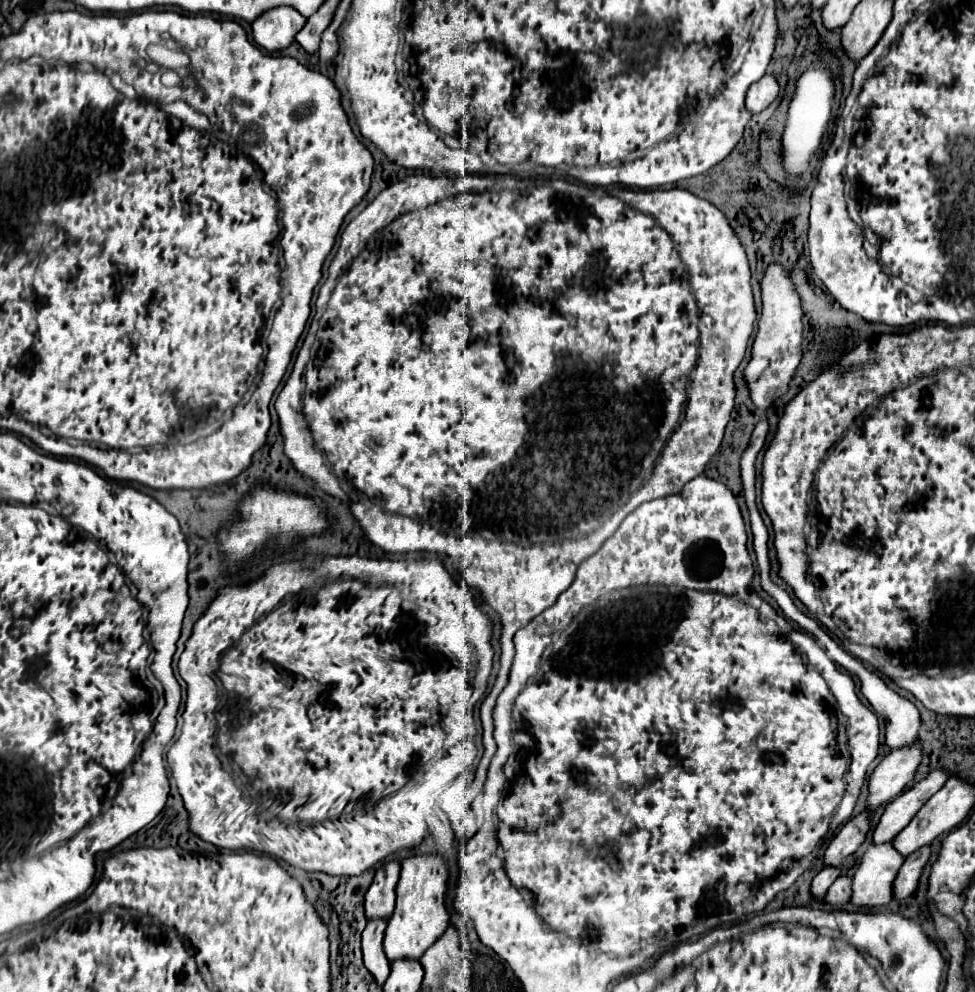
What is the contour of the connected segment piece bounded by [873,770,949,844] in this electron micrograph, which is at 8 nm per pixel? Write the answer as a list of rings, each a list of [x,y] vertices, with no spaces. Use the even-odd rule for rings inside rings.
[[[933,770],[925,780],[917,782],[913,788],[909,788],[891,804],[887,804],[879,824],[873,830],[873,842],[891,842],[897,836],[897,832],[901,832],[911,822],[919,808],[947,782],[947,776],[949,774],[945,770]]]

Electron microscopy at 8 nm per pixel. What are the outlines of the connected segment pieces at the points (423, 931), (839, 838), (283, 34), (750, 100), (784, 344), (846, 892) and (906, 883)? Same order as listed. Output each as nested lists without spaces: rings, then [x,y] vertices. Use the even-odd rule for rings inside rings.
[[[437,854],[411,856],[401,862],[401,878],[397,884],[397,906],[387,922],[383,952],[389,962],[395,960],[419,960],[429,946],[449,926],[449,914],[445,908],[445,888],[447,888],[447,866]]]
[[[861,812],[841,828],[841,832],[831,840],[831,844],[825,850],[825,858],[823,858],[825,866],[839,868],[847,856],[857,852],[869,830],[869,818],[871,816],[867,816],[867,812]]]
[[[273,8],[253,22],[253,38],[261,48],[275,52],[287,48],[295,40],[295,34],[303,28],[305,22],[307,20],[299,16],[295,8]]]
[[[763,76],[759,82],[751,84],[747,98],[745,98],[745,106],[751,114],[759,114],[761,110],[765,110],[779,94],[779,84],[775,80],[775,76]]]
[[[771,264],[767,268],[767,274],[761,282],[761,290],[763,290],[763,314],[759,318],[759,330],[755,334],[751,360],[743,372],[743,378],[747,382],[749,398],[753,400],[753,404],[759,410],[767,410],[777,396],[787,392],[789,382],[799,366],[803,310],[795,286],[789,280],[789,274],[779,264]]]
[[[839,876],[833,886],[829,888],[827,896],[825,896],[825,904],[829,906],[841,906],[847,904],[851,900],[851,878],[847,876]]]
[[[923,846],[905,858],[903,866],[899,868],[899,872],[895,876],[895,884],[893,884],[893,898],[895,900],[903,900],[917,890],[917,882],[923,872],[923,866],[927,864],[929,852],[931,852],[931,848]]]

